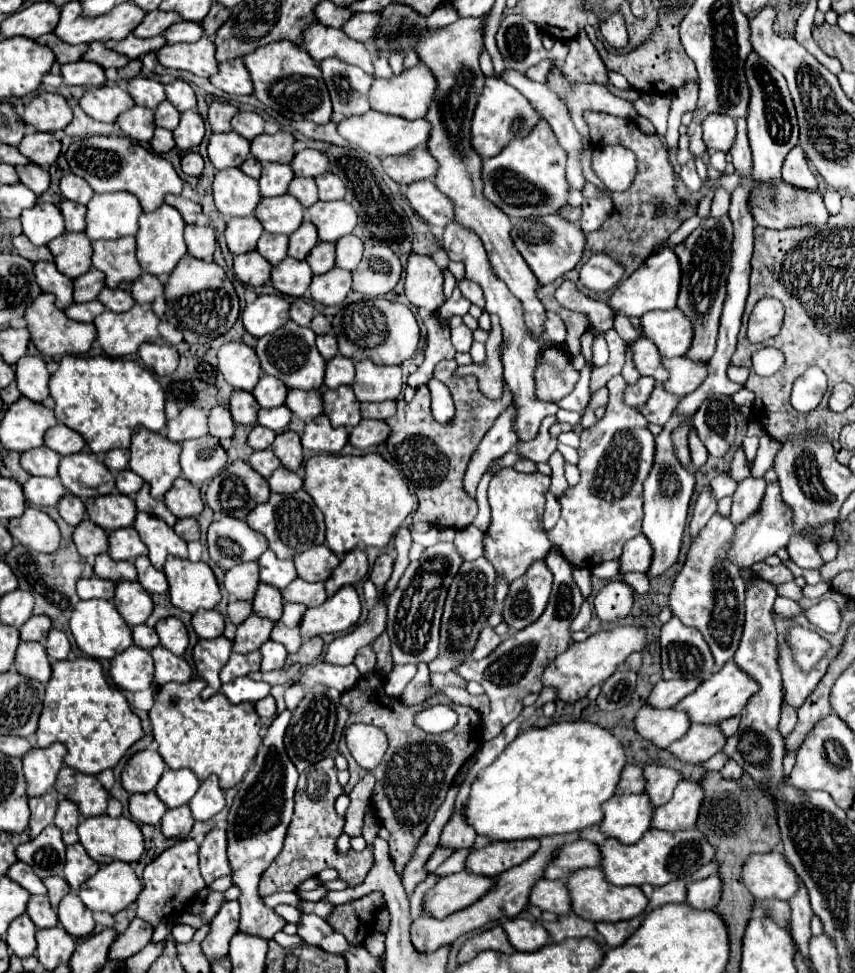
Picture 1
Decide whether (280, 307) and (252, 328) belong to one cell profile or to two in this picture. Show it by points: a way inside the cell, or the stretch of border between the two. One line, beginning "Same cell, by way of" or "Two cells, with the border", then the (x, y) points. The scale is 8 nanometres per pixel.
Same cell, by way of (255, 328)

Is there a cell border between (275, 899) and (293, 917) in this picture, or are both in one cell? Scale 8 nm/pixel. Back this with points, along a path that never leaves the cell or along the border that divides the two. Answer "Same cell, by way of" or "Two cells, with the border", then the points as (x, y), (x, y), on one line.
Two cells, with the border (273, 909), (279, 904), (289, 904), (299, 909)

